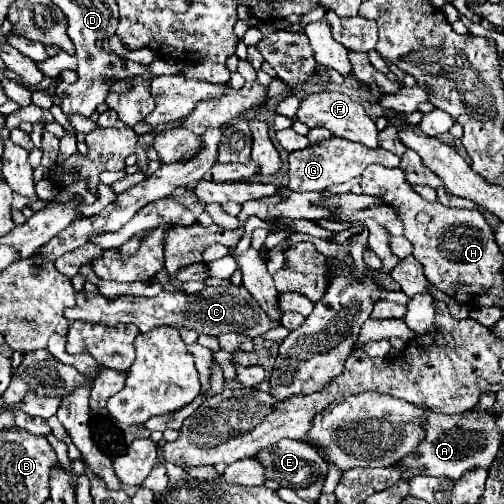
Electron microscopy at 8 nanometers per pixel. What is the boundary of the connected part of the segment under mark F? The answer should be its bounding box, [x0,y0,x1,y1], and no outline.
[297,78,379,147]

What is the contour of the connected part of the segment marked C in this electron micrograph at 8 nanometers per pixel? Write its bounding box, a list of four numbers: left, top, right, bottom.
[65,287,277,339]

